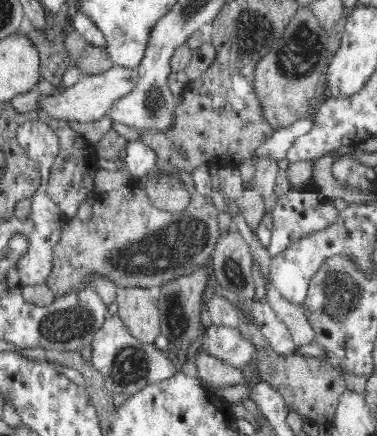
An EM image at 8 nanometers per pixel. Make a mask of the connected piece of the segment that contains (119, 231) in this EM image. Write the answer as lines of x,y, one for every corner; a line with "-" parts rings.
134,184
102,193
101,200
93,202
93,213
88,219
79,217
68,220
61,241
53,254
55,255
53,276
46,284
57,299
71,290
85,288
82,278
89,271
99,271
109,275
121,287
143,288
159,286
164,281
191,275
203,267
203,263
209,260
215,248
215,242
220,236
217,215
218,211
211,200
206,200
197,192
190,195
188,206
176,213
168,213
153,207
145,189

